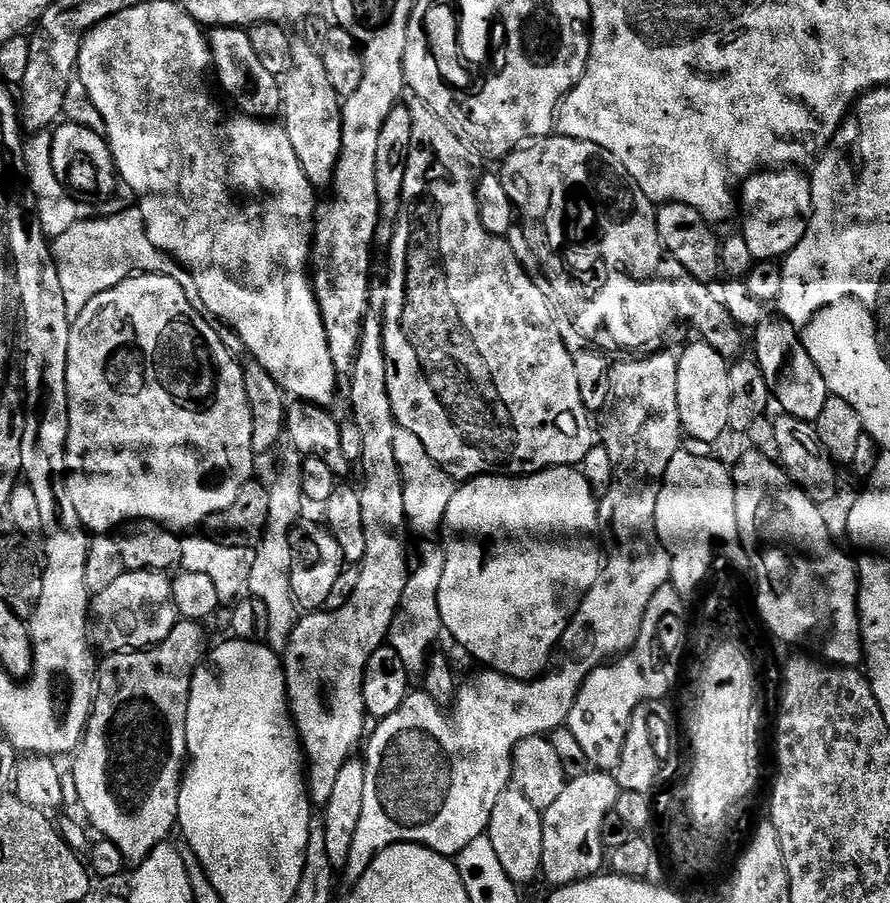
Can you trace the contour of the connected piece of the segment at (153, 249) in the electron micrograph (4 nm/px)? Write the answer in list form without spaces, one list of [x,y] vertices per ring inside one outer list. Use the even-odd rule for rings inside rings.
[[[131,207],[113,216],[100,216],[97,220],[81,218],[74,226],[70,226],[70,230],[66,230],[66,234],[51,241],[52,257],[58,266],[58,279],[62,281],[62,294],[66,298],[69,320],[76,320],[78,314],[86,310],[90,298],[98,298],[98,294],[118,286],[118,282],[128,276],[137,274],[174,278],[174,282],[186,290],[190,306],[203,309],[202,294],[198,294],[198,286],[192,275],[167,252],[158,250],[158,246],[150,242],[150,234],[146,234],[146,222],[139,207]]]

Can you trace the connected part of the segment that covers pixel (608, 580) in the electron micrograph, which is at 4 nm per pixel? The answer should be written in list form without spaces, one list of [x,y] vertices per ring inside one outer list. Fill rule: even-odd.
[[[656,352],[653,356],[644,356],[641,360],[624,360],[621,364],[618,362],[612,364],[610,370],[610,398],[606,402],[602,413],[602,419],[598,424],[598,436],[602,439],[602,447],[610,454],[610,462],[614,466],[614,478],[612,485],[599,497],[600,505],[600,522],[598,525],[598,540],[602,545],[603,560],[600,565],[600,573],[594,582],[594,586],[586,595],[581,598],[580,605],[576,607],[576,611],[572,613],[571,620],[568,621],[564,637],[559,642],[559,647],[564,648],[564,661],[561,662],[560,668],[553,667],[551,670],[545,671],[543,675],[535,680],[514,680],[511,676],[503,676],[501,672],[493,672],[491,670],[480,670],[480,673],[473,678],[472,684],[468,684],[459,689],[456,693],[454,703],[451,705],[452,720],[447,720],[444,717],[445,709],[439,704],[435,704],[428,697],[427,692],[423,690],[412,690],[406,699],[402,702],[402,706],[398,706],[398,710],[394,710],[394,714],[390,714],[386,719],[379,721],[375,726],[376,729],[371,729],[370,735],[366,740],[366,748],[368,744],[368,753],[362,756],[364,769],[366,770],[366,790],[362,793],[362,818],[358,821],[358,831],[354,833],[354,843],[350,845],[350,858],[346,858],[346,866],[342,870],[342,880],[348,883],[348,886],[355,886],[362,878],[362,874],[366,874],[366,870],[370,866],[370,862],[375,858],[383,848],[389,848],[392,844],[420,844],[423,848],[432,848],[438,854],[455,858],[459,852],[469,844],[474,842],[474,838],[485,835],[490,822],[490,814],[494,814],[494,805],[498,802],[498,798],[502,798],[502,794],[512,784],[512,752],[516,749],[516,744],[522,742],[531,736],[548,736],[558,728],[563,728],[568,723],[568,715],[574,706],[574,702],[578,698],[580,688],[584,684],[587,676],[593,672],[595,668],[599,668],[602,664],[615,661],[617,658],[629,652],[638,642],[638,634],[642,634],[642,622],[646,618],[646,610],[650,606],[650,601],[654,599],[654,594],[658,594],[658,590],[662,590],[662,586],[666,586],[672,579],[672,559],[664,544],[660,541],[660,535],[656,529],[656,511],[658,510],[658,494],[660,487],[664,484],[664,475],[670,466],[670,462],[676,457],[676,453],[681,451],[682,429],[680,426],[680,415],[678,414],[678,356],[672,352]]]

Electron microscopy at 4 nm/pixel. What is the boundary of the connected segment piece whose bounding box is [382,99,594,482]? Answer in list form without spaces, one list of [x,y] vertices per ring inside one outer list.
[[[413,99],[410,107],[414,134],[410,142],[406,182],[402,186],[400,216],[396,219],[396,229],[390,246],[386,249],[388,285],[383,285],[382,288],[386,386],[390,390],[390,406],[394,410],[396,423],[403,431],[414,434],[414,438],[418,438],[418,442],[426,446],[426,454],[430,454],[430,458],[434,458],[437,466],[457,482],[474,480],[478,476],[531,476],[533,472],[542,472],[546,468],[583,465],[586,454],[590,454],[594,447],[594,420],[582,402],[582,394],[578,394],[578,378],[574,375],[574,354],[568,349],[566,342],[562,342],[560,324],[552,313],[553,301],[545,289],[538,287],[528,277],[514,250],[510,250],[507,239],[490,234],[490,230],[482,226],[476,197],[476,184],[482,175],[482,160],[471,143],[454,130],[450,130],[448,122],[438,118],[434,110],[426,106],[426,102]]]

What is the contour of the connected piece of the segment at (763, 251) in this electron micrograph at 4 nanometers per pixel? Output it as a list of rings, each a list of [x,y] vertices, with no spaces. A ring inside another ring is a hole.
[[[789,166],[779,170],[761,170],[755,176],[748,177],[742,185],[742,191],[738,196],[738,204],[742,209],[742,216],[744,212],[744,228],[742,228],[742,235],[746,238],[746,243],[749,244],[751,252],[756,255],[757,261],[775,261],[777,258],[783,258],[789,252],[794,250],[794,246],[798,246],[798,242],[802,242],[802,238],[808,229],[808,220],[812,217],[812,181],[807,175],[804,176],[803,171],[797,170],[795,167]]]

